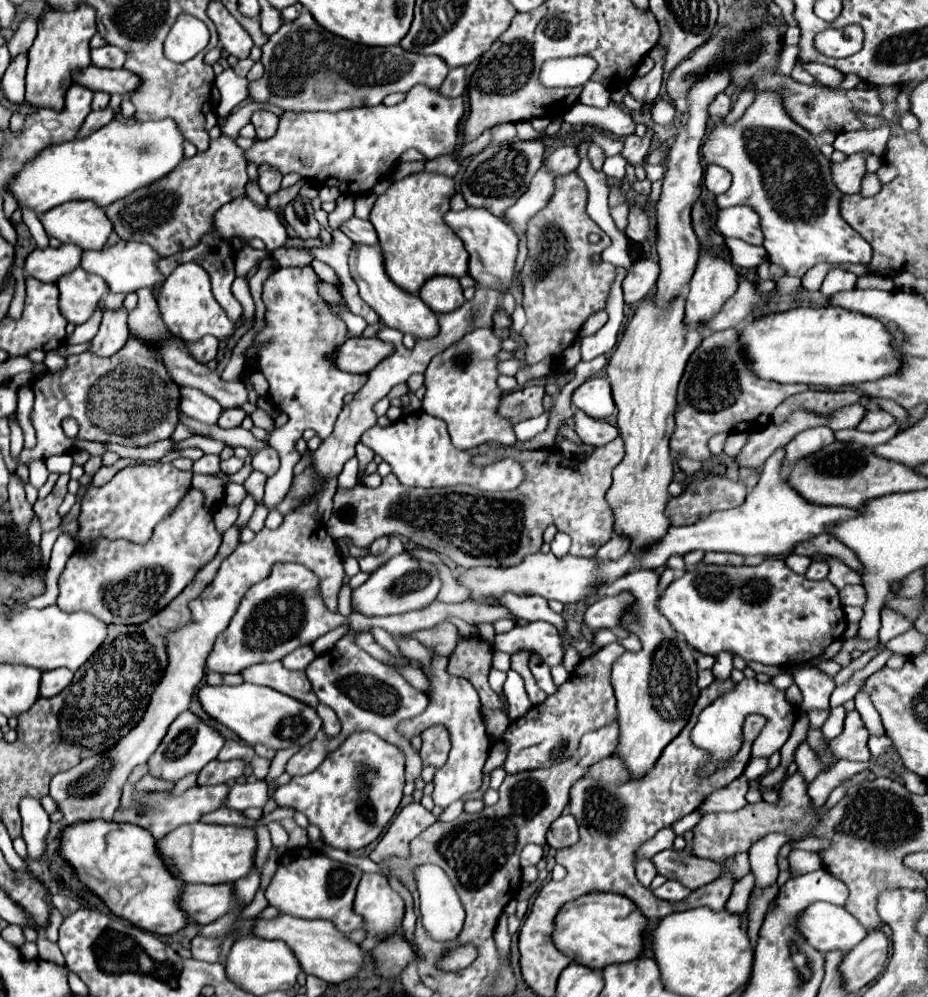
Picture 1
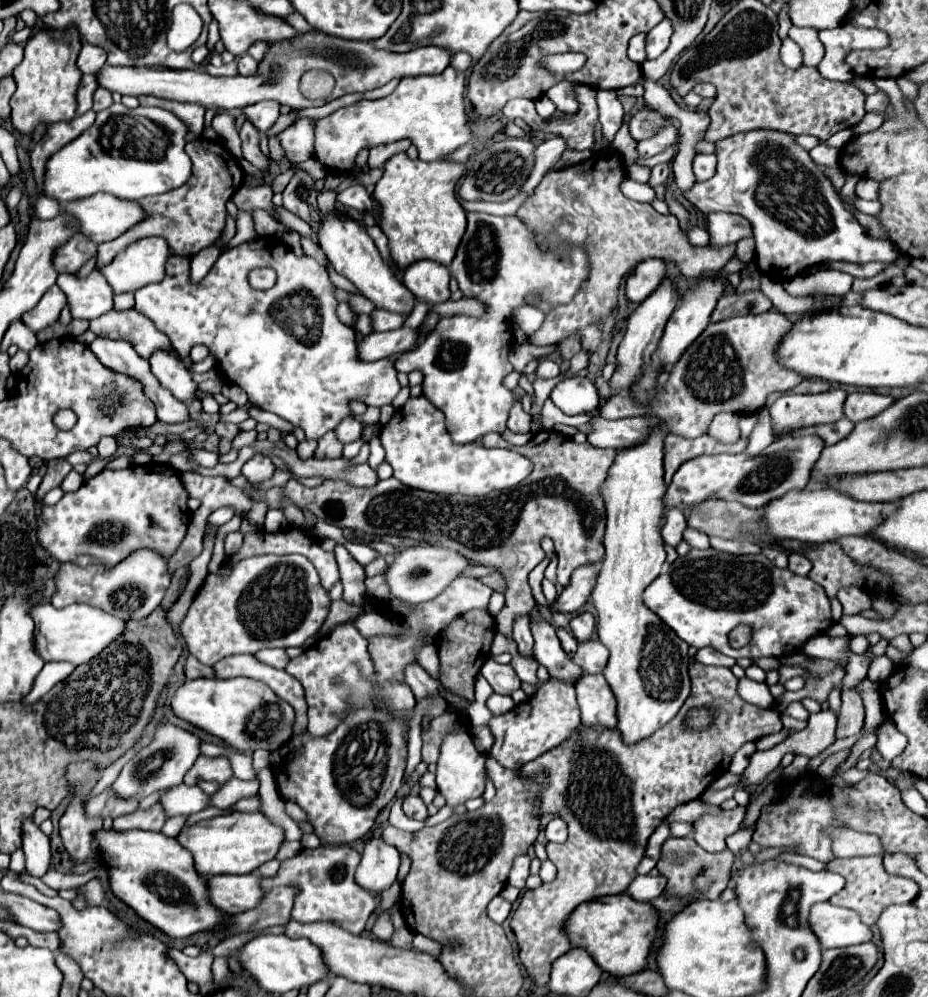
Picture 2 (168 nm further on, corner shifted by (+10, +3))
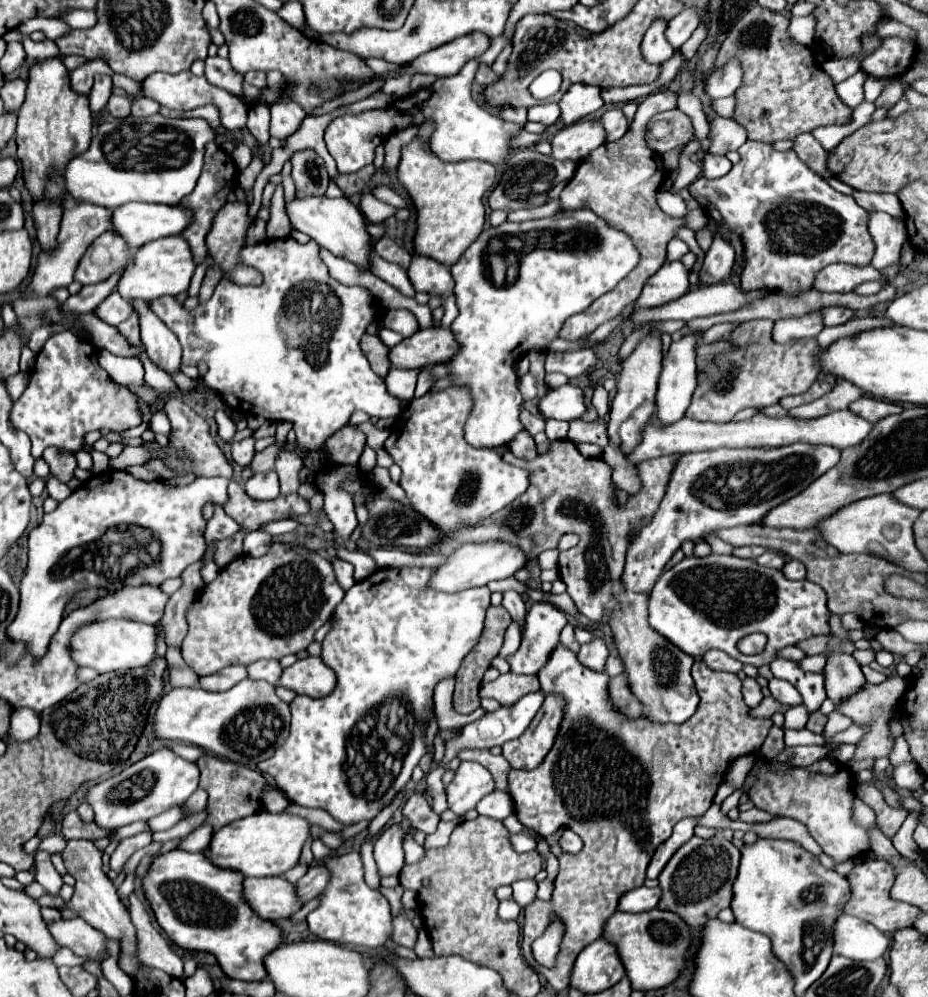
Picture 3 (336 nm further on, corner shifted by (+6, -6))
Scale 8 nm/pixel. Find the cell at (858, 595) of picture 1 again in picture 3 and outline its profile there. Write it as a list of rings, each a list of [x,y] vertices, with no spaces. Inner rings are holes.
[[[844,613],[840,619],[842,619],[842,627],[848,629],[848,631],[852,631],[852,629],[862,629],[862,627],[864,627],[864,621],[862,621],[856,613]]]

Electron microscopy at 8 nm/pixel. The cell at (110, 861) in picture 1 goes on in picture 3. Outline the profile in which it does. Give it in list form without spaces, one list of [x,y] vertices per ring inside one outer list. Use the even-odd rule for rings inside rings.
[[[174,849],[152,857],[148,871],[142,875],[142,891],[154,911],[158,925],[166,931],[174,945],[182,949],[214,953],[220,967],[230,979],[262,981],[266,979],[264,957],[268,955],[268,951],[274,951],[282,943],[282,933],[274,923],[258,919],[258,915],[254,915],[254,911],[250,911],[250,907],[242,901],[242,879],[242,875],[232,873],[230,869],[214,867],[204,853]]]

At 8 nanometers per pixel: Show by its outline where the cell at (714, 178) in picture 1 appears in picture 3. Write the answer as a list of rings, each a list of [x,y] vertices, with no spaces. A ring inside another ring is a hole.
[[[704,155],[702,161],[702,177],[704,179],[718,179],[730,171],[732,163],[724,155]]]

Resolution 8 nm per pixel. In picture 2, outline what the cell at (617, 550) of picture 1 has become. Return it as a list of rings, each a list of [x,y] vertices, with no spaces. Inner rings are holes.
[[[588,564],[588,566],[576,568],[574,574],[572,574],[570,584],[552,602],[552,610],[568,614],[568,612],[576,612],[580,606],[584,606],[588,596],[590,596],[590,592],[592,592],[592,588],[594,588],[598,568],[600,568],[600,564]]]

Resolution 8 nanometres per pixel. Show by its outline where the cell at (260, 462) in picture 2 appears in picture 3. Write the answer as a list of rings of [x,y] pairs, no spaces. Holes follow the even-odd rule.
[[[268,471],[268,473],[256,473],[252,475],[246,485],[244,485],[246,493],[252,499],[258,501],[266,501],[266,499],[276,499],[280,495],[280,483],[278,483],[278,475],[276,471]]]

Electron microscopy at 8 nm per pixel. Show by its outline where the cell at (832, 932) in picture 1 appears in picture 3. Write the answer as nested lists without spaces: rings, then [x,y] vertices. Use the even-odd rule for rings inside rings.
[[[840,913],[834,923],[834,953],[856,961],[870,961],[884,955],[888,937],[874,925]]]

